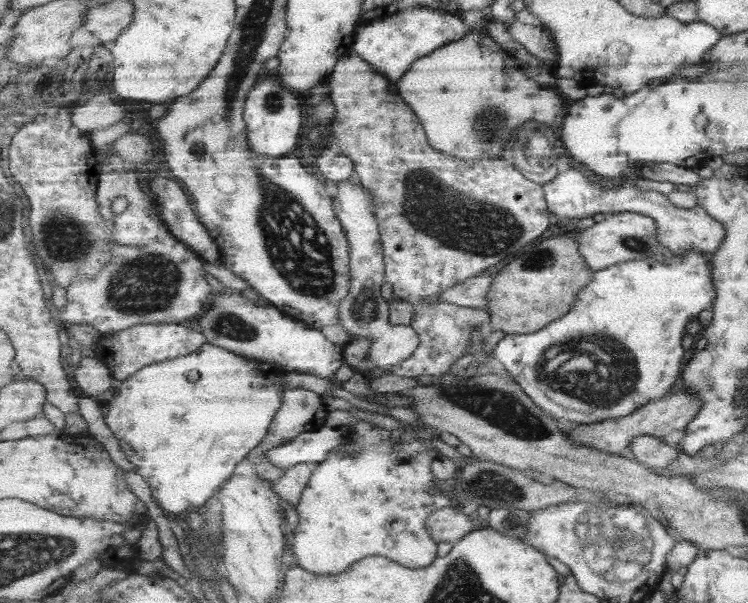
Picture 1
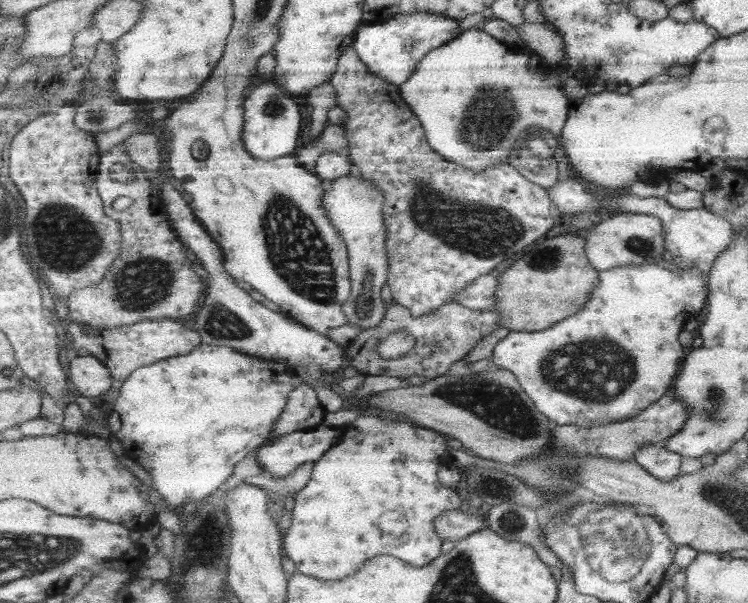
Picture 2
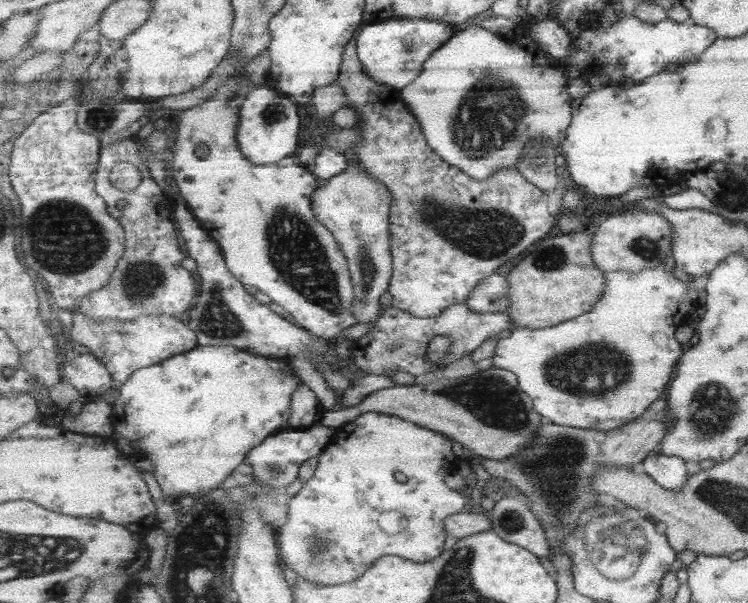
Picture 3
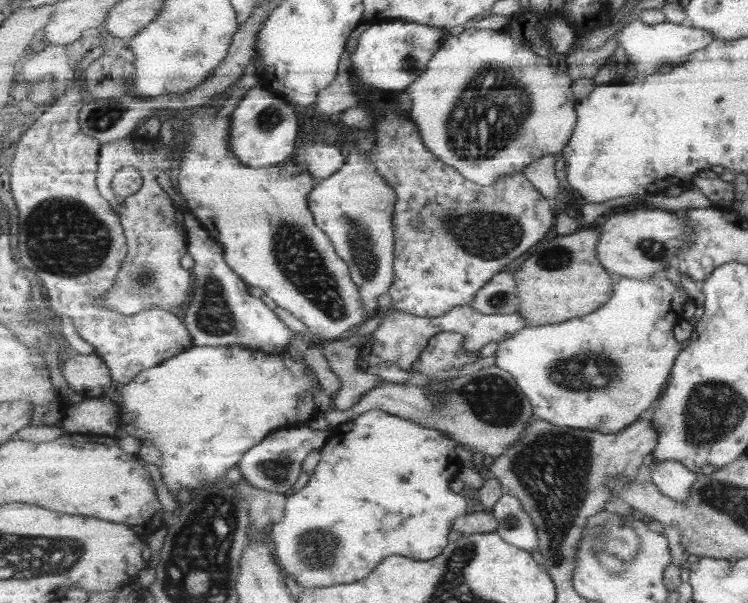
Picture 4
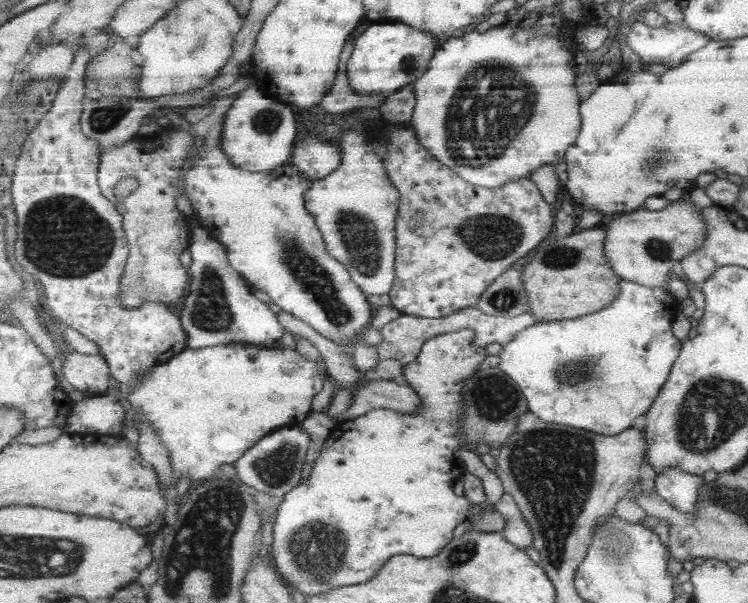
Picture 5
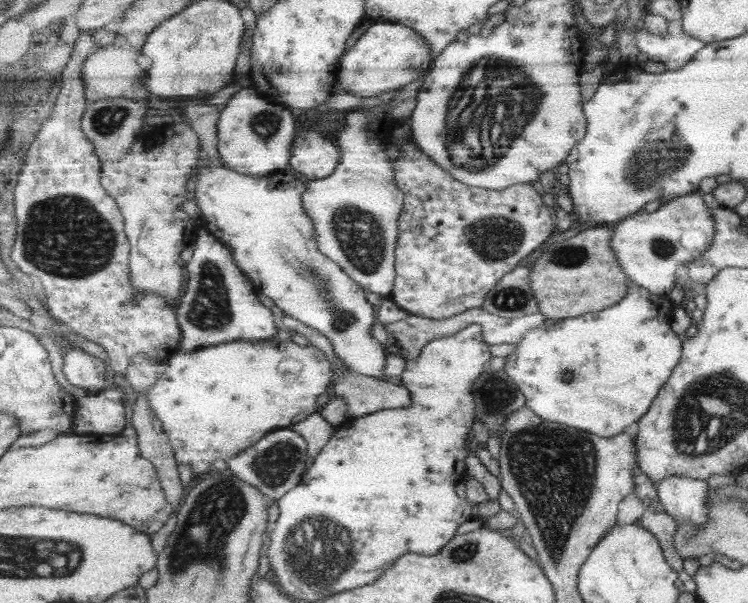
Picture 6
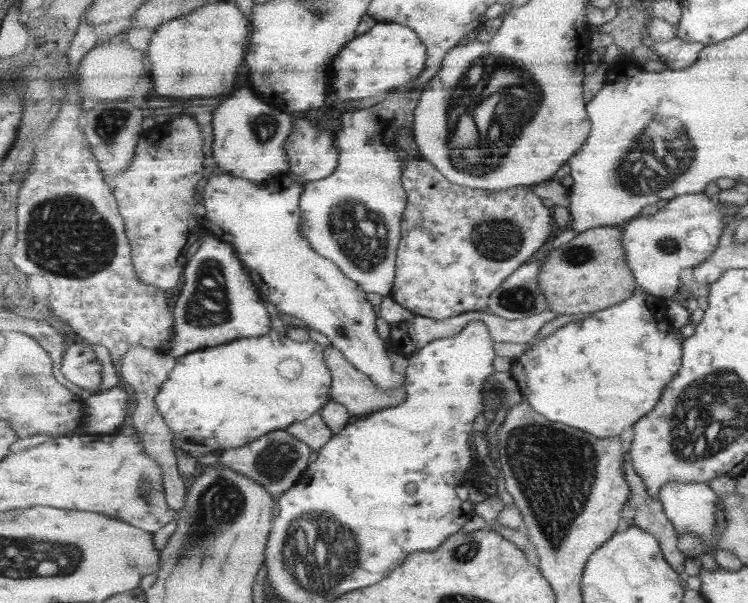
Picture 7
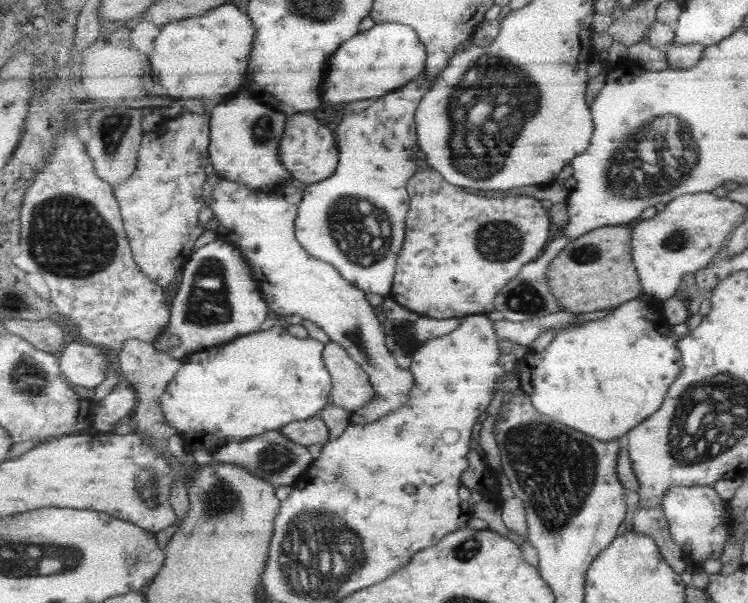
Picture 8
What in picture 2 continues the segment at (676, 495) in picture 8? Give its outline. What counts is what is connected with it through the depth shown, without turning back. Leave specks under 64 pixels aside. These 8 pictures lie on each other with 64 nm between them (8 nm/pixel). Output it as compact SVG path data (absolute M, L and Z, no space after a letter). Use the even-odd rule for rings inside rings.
M645 443L636 452L633 461L640 463L642 467L653 477L663 481L676 480L679 472L679 455L665 449L663 443Z

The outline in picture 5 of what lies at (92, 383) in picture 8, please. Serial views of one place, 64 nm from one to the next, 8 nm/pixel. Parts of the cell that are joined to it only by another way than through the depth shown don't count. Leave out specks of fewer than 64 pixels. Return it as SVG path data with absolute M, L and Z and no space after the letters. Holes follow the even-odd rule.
M63 350L63 372L67 382L85 392L85 397L103 395L109 390L112 372L106 358L100 353L81 354L73 350Z

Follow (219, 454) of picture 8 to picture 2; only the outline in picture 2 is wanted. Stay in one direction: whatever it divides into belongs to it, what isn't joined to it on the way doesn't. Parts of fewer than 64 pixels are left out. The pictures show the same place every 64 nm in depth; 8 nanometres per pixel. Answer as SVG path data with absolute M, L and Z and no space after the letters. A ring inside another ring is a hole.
M323 423L307 431L301 430L293 434L285 434L281 438L277 438L277 440L271 438L269 446L262 445L256 451L255 458L257 458L257 463L259 463L262 470L269 471L275 477L285 477L285 475L293 473L297 467L305 464L305 462L317 462L321 460L323 454L327 450L331 450L339 442L339 438L344 433L345 427L344 429L330 427Z

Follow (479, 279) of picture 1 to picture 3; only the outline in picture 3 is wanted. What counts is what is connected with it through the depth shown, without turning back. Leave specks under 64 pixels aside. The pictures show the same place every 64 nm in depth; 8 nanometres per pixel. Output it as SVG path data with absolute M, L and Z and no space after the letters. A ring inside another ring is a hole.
M493 273L480 282L480 285L472 292L472 296L469 296L469 301L466 303L480 313L505 313L511 305L508 282L507 276Z

